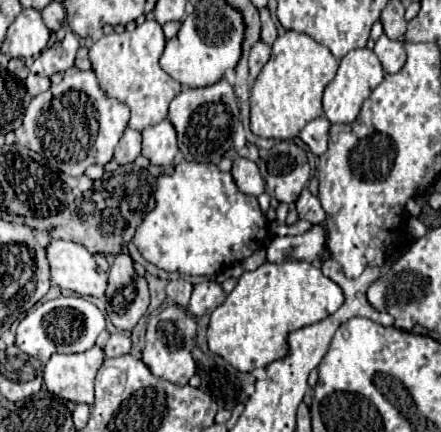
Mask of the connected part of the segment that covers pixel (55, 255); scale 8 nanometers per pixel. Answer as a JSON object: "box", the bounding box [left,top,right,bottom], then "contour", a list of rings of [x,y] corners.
{"box":[47,240,107,296],"contour":[[[53,240],[47,248],[47,260],[51,264],[51,280],[59,288],[81,296],[105,296],[107,274],[99,270],[93,254],[85,246],[71,240]]]}

